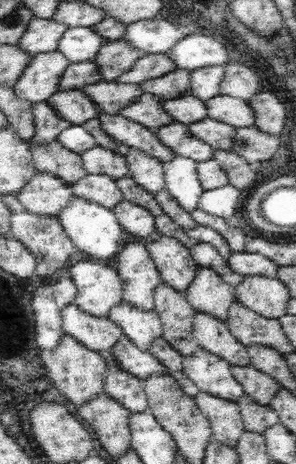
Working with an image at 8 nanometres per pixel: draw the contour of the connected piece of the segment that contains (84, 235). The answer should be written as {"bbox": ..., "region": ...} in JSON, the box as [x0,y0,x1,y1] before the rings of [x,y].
{"bbox":[59,197,126,262],"region":[[[72,197],[59,210],[60,223],[67,236],[73,241],[78,251],[88,253],[93,259],[101,259],[104,262],[107,259],[115,257],[116,251],[126,245],[124,235],[126,232],[117,222],[117,216],[112,209],[106,209],[105,206],[98,205],[93,201],[86,201],[82,197]]]}

